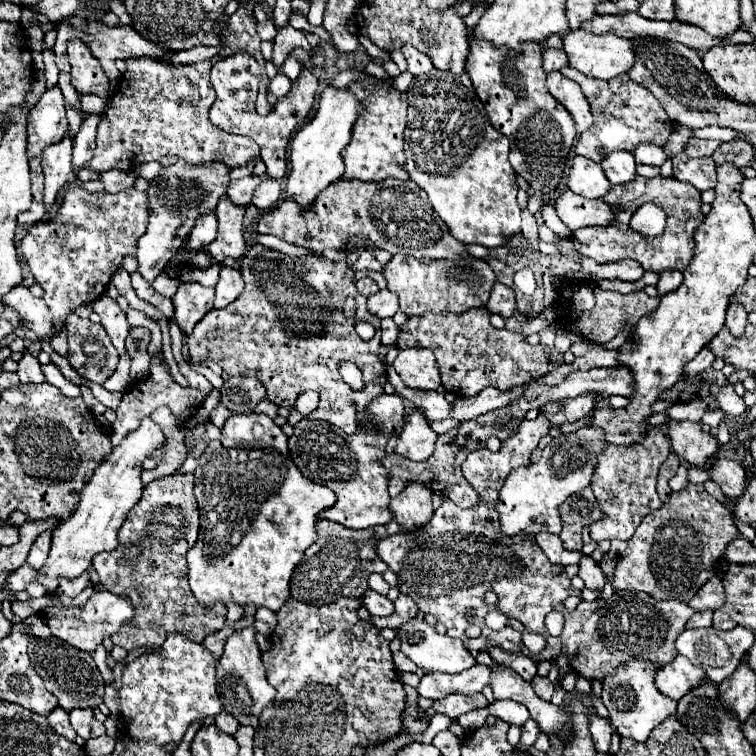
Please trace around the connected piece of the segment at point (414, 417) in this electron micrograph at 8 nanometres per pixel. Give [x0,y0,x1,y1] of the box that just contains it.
[395,412,435,462]

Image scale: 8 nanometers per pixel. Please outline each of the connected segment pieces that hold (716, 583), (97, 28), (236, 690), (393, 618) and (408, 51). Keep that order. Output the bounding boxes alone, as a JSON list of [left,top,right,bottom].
[[689,576,725,610],[53,16,171,114],[217,628,275,730],[371,594,417,629],[401,46,433,76]]

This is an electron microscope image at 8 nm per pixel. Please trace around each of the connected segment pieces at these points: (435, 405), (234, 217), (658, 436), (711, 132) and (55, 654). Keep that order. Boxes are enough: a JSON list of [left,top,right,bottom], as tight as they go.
[[387,348,453,422],[191,196,247,268],[589,428,669,542],[693,126,741,142],[29,636,103,712]]

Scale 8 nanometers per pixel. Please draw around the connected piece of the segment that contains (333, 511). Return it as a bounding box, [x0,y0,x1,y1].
[289,420,393,530]

